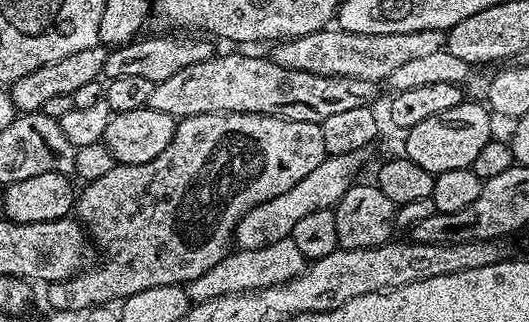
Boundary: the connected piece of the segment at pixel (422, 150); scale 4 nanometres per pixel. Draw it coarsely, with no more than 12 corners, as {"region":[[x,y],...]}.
{"region":[[485,103],[405,133],[405,159],[435,174],[471,167],[492,139]]}

